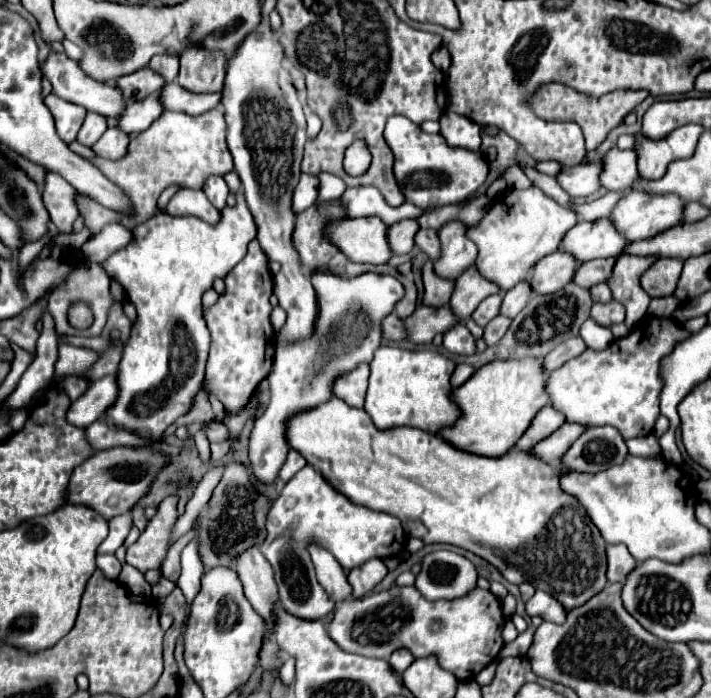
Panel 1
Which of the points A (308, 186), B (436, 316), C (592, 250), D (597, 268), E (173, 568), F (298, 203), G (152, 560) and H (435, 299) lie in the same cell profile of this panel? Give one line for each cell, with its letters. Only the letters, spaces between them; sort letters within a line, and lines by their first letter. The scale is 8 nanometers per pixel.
A F
B
C
D
E
G
H

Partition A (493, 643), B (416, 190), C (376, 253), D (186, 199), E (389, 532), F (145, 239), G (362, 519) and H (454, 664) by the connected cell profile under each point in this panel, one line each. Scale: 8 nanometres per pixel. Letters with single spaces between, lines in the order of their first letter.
A H
B
C
D
E G
F

